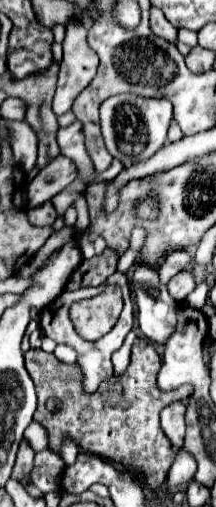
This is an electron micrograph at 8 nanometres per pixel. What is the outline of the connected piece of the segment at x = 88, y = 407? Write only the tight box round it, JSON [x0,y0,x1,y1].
[25,338,191,490]

